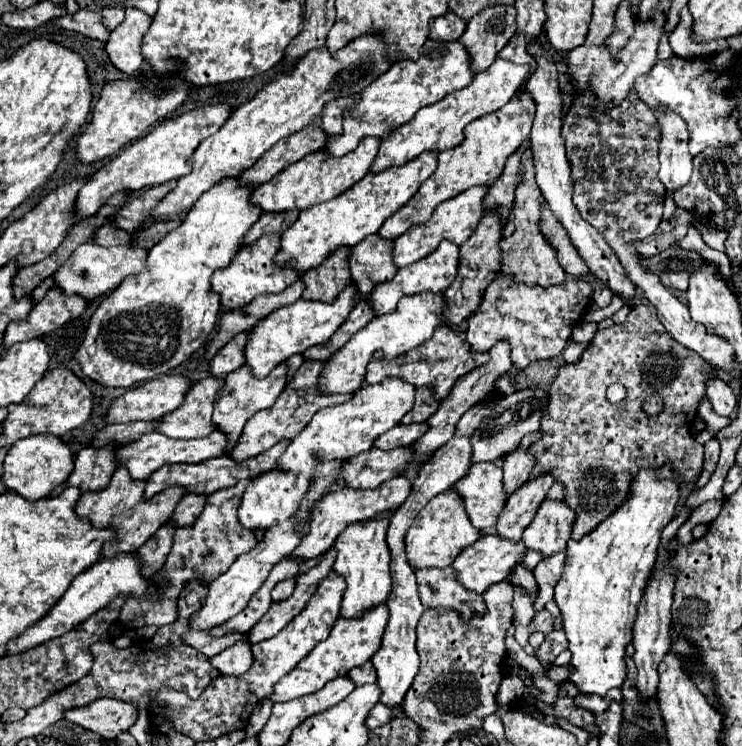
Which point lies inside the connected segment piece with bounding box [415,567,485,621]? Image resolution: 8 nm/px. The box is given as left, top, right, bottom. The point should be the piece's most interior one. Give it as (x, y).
(437, 587)

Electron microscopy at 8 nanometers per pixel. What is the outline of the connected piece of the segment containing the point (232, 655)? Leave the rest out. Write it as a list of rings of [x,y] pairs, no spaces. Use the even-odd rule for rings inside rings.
[[[237,641],[215,657],[209,657],[209,663],[223,675],[241,675],[251,667],[253,655],[247,641]]]

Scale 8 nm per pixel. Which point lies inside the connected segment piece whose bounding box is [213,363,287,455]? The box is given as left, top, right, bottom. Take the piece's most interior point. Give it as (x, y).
(243, 396)

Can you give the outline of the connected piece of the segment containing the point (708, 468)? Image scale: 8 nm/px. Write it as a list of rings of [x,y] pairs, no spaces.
[[[713,437],[705,443],[705,463],[703,463],[703,471],[701,471],[701,477],[699,477],[695,487],[707,485],[709,477],[713,475],[713,469],[717,467],[717,457],[719,457],[719,445],[717,445],[717,439]]]

